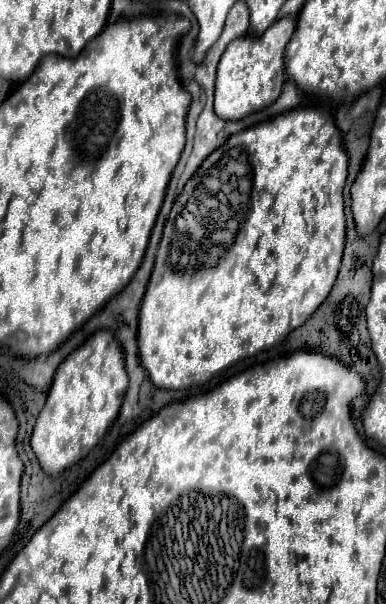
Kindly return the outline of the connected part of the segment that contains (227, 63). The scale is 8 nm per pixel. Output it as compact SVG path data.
M287 16L277 20L269 32L263 36L243 36L233 40L221 56L217 68L217 86L215 86L215 112L223 120L241 120L247 114L253 114L261 108L271 106L283 88L285 66L283 52L295 32L295 18Z

